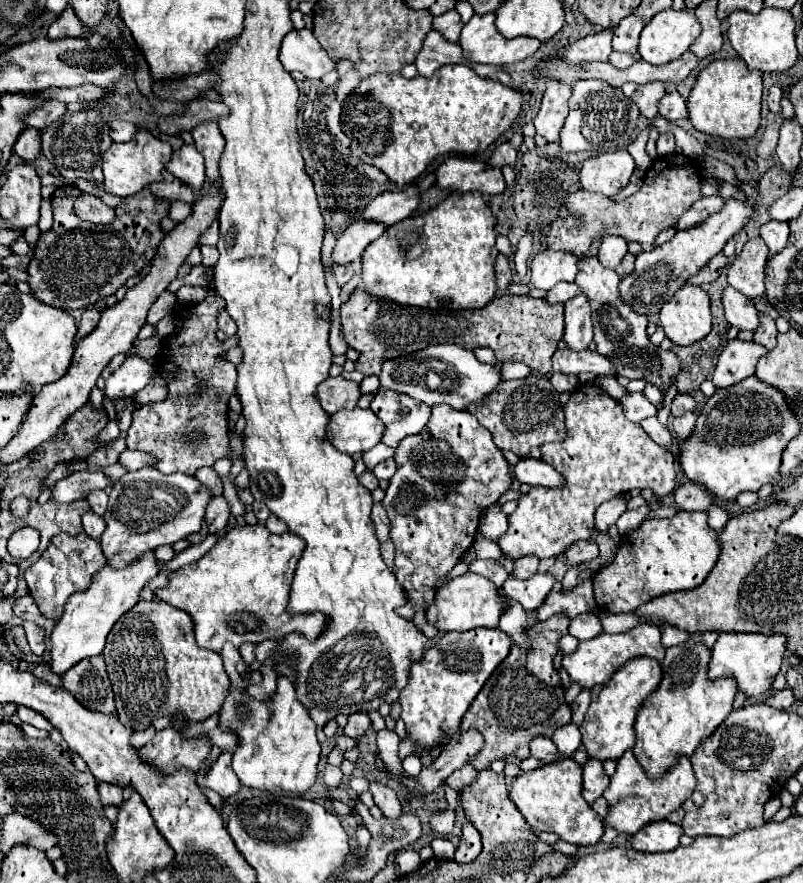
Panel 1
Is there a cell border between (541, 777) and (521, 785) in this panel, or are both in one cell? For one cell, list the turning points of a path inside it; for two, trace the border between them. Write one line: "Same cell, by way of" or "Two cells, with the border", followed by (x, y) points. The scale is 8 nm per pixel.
Same cell, by way of (525, 786)

